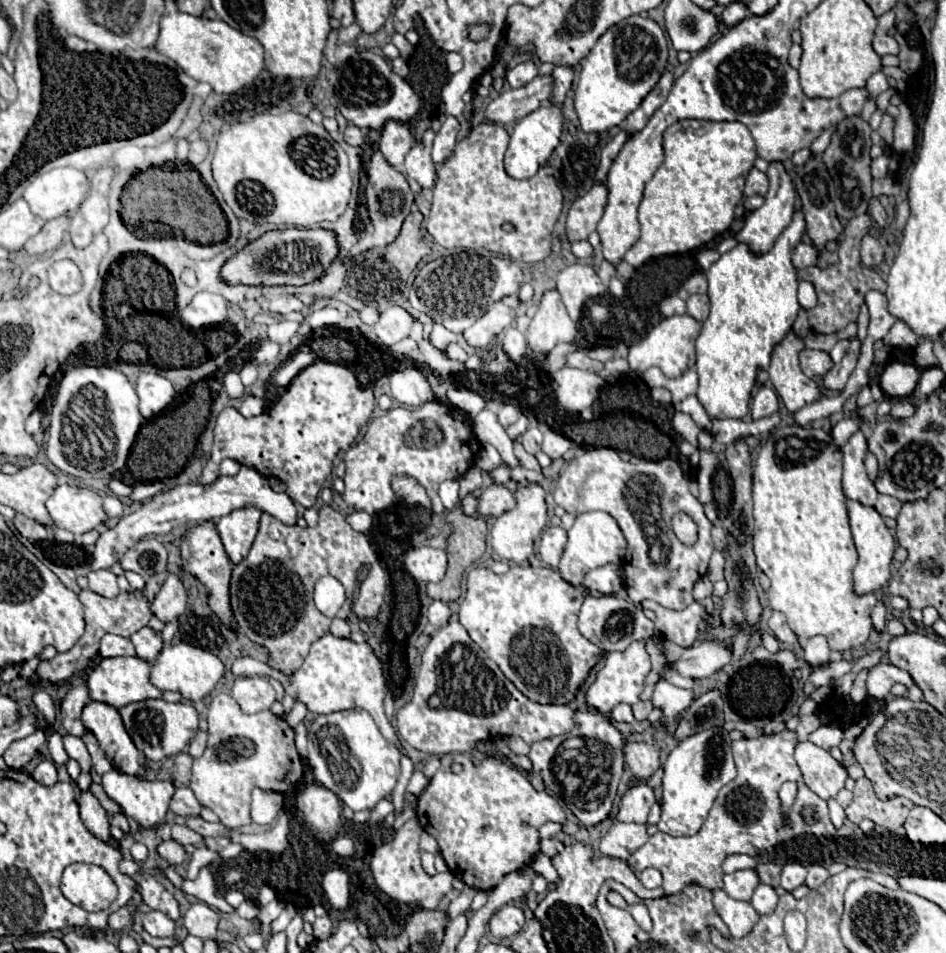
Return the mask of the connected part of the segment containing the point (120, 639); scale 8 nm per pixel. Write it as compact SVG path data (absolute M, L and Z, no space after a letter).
M104 634L100 640L100 656L114 658L114 656L134 656L134 646L130 638L118 634Z

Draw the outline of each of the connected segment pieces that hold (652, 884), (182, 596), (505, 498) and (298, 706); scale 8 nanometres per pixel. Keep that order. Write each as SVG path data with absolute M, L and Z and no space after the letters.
M656 868L642 870L642 872L638 874L638 878L640 878L640 882L644 884L644 888L648 888L648 890L662 886L662 874L660 874Z
M168 574L156 598L150 602L150 612L164 624L178 620L186 610L186 590L176 574Z
M492 484L478 494L478 514L480 516L500 516L506 510L512 510L516 504L512 490L502 484Z
M296 702L294 708L292 708L292 712L286 716L286 722L294 728L298 722L306 720L306 714L308 714L308 708L306 708L302 702Z

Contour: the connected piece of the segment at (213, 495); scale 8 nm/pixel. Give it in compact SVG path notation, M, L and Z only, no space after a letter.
M242 466L236 476L220 476L214 484L210 486L200 486L200 484L182 484L176 488L170 488L166 492L156 494L148 502L144 502L136 512L130 512L118 520L116 526L108 528L106 532L100 534L94 552L92 552L92 570L100 568L110 568L114 562L120 560L120 554L130 550L138 540L154 534L168 534L172 528L182 526L182 524L194 524L194 522L204 522L210 518L220 518L224 514L230 514L236 508L248 508L254 506L262 512L272 514L280 522L294 526L298 520L298 512L294 502L288 498L284 492L274 492L268 484L268 480L254 468Z

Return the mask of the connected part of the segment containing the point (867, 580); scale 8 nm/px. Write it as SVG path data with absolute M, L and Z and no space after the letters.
M848 500L848 514L850 514L850 528L854 534L854 544L858 550L858 564L852 572L854 576L854 592L858 596L864 594L878 594L890 580L890 562L894 554L894 538L890 530L886 528L882 516L868 506L862 506L860 502Z

